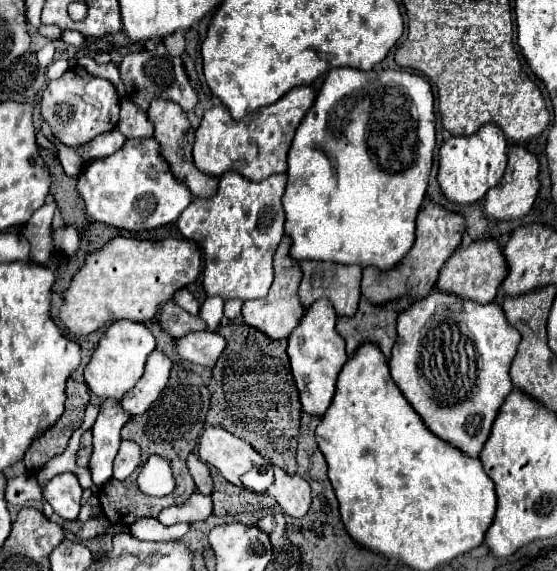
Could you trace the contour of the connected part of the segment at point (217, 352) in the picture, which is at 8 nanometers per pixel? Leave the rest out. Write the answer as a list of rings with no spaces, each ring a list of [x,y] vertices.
[[[198,331],[186,335],[184,339],[176,339],[176,351],[182,359],[210,369],[218,363],[224,347],[226,339],[210,331]]]

